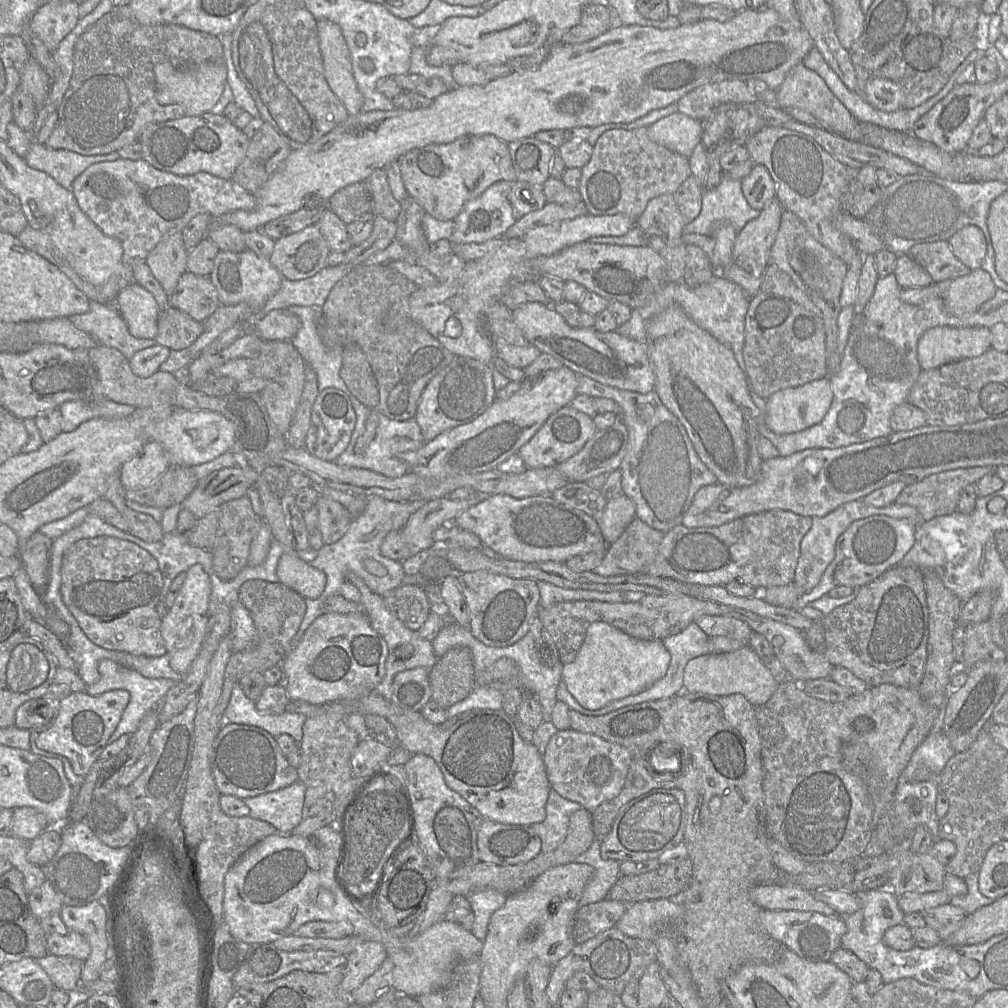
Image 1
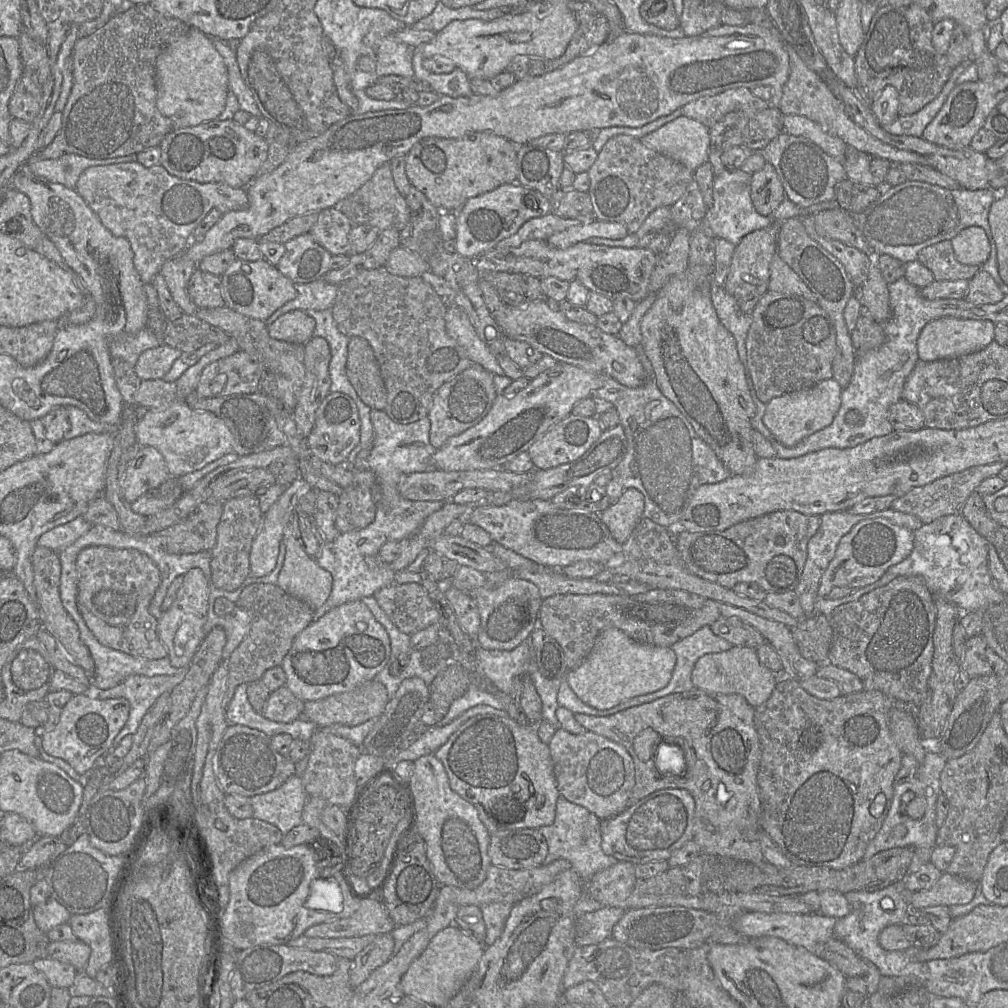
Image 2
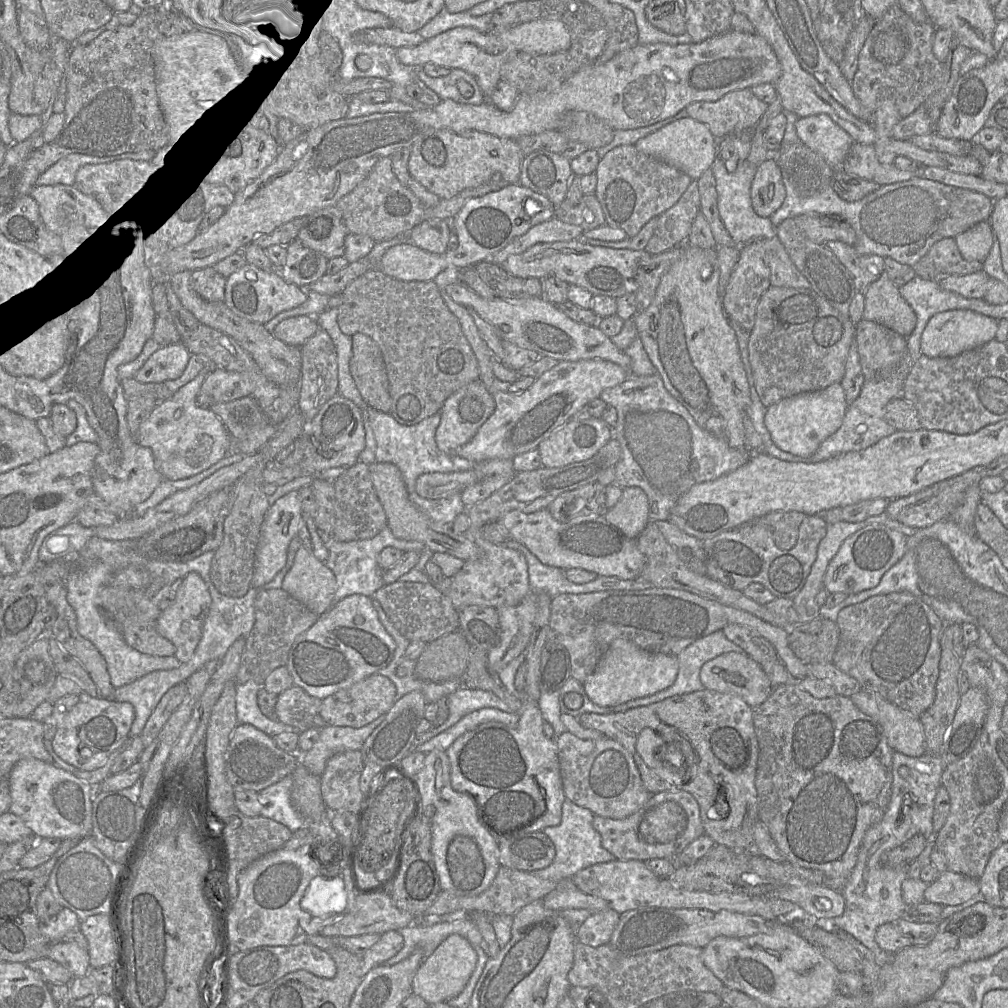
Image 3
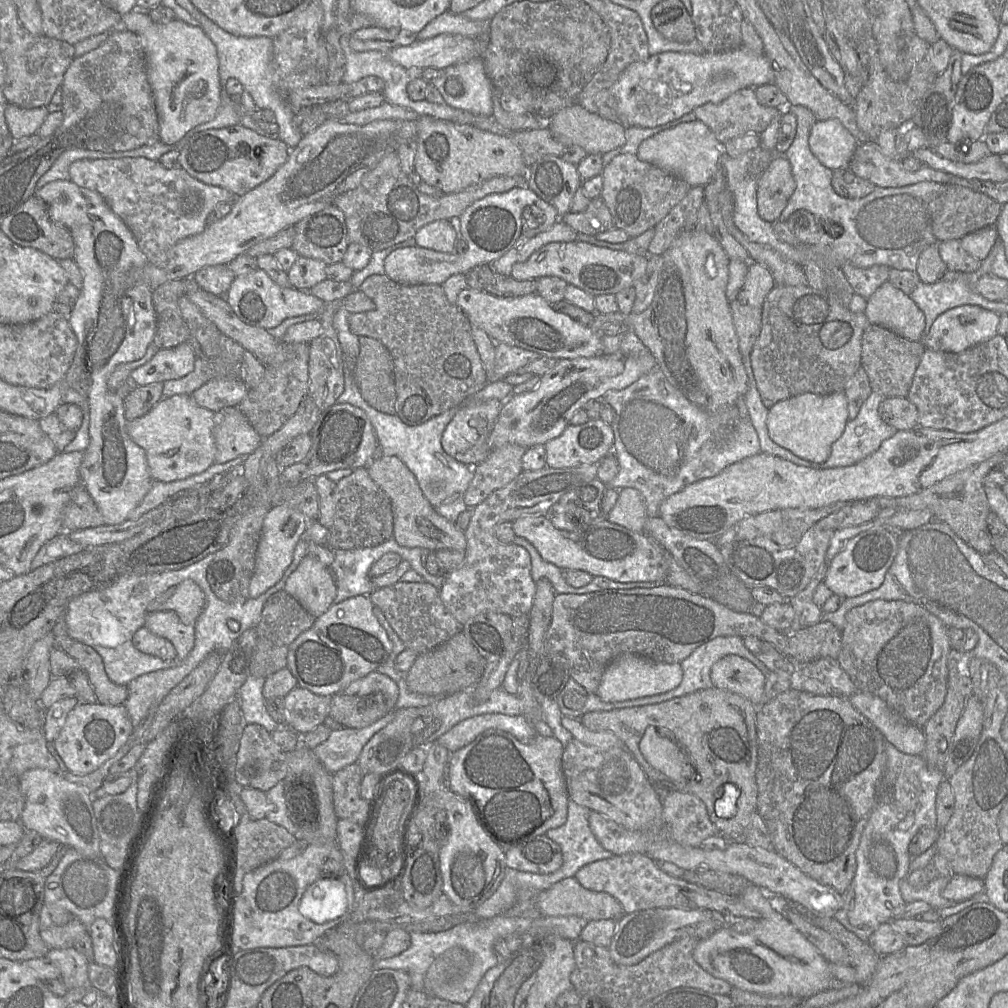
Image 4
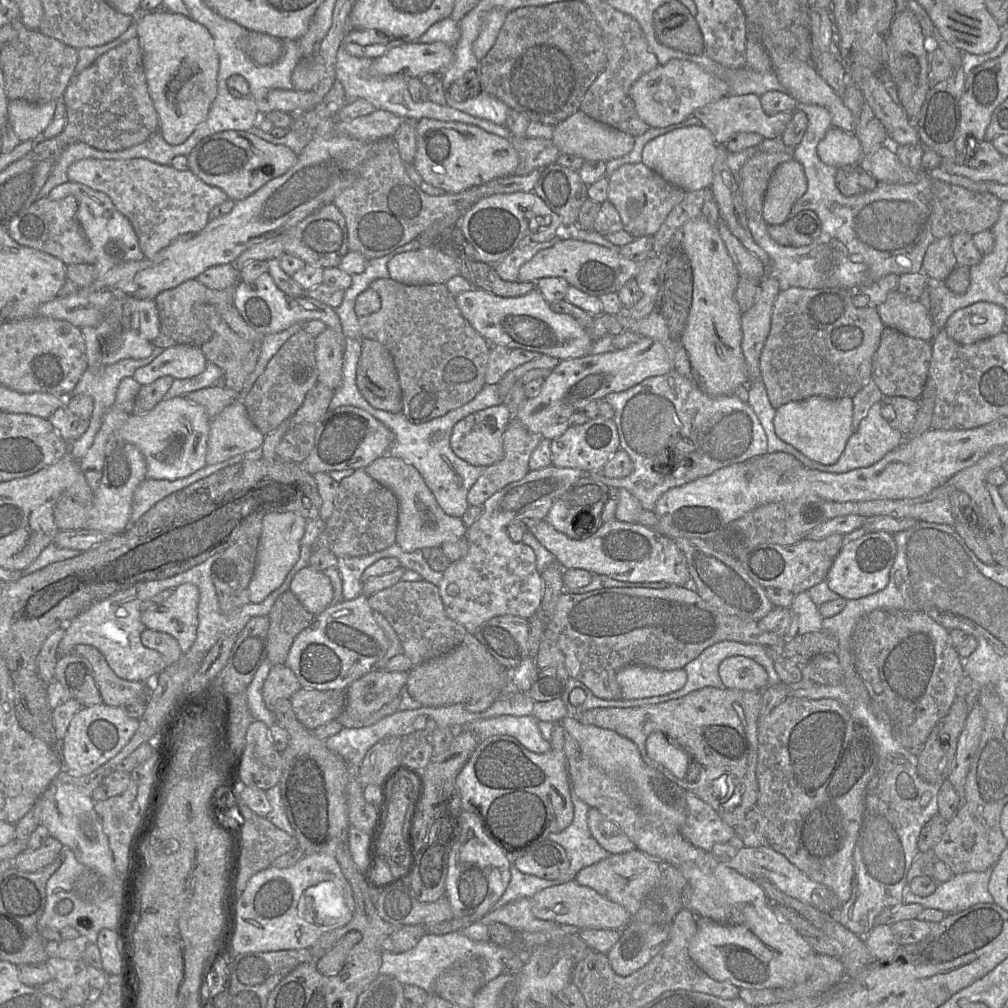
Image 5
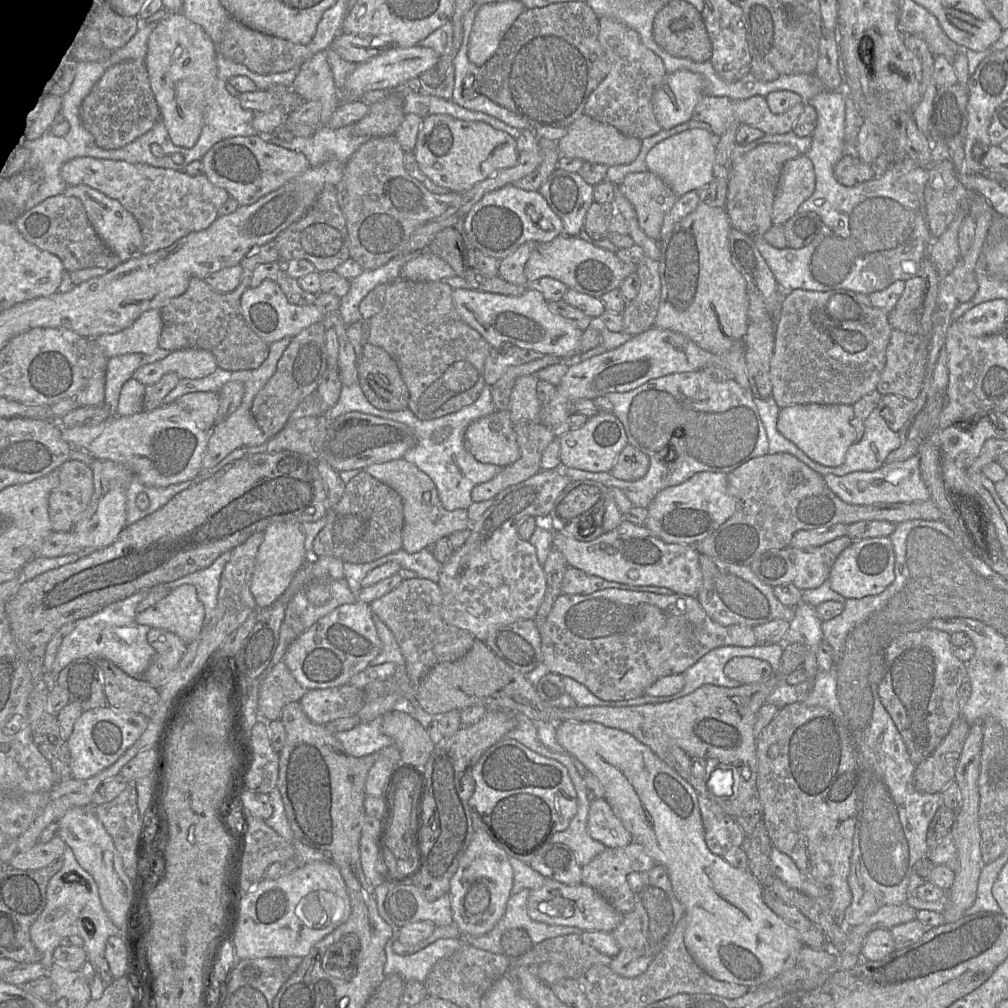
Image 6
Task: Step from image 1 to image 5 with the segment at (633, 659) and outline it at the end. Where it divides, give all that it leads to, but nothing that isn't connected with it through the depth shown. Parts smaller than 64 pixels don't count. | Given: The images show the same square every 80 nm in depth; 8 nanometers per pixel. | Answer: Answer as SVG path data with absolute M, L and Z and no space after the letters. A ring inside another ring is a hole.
M630 665L617 674L621 699L639 699L669 694L681 689L686 680L687 674L684 668L664 671Z

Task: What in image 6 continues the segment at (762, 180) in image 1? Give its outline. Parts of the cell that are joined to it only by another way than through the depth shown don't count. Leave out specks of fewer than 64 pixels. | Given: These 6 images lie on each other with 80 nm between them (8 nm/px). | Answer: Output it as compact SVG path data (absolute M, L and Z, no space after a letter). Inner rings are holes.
M798 155L784 163L772 209L772 223L784 225L797 213L798 207L811 197L816 177L811 160Z

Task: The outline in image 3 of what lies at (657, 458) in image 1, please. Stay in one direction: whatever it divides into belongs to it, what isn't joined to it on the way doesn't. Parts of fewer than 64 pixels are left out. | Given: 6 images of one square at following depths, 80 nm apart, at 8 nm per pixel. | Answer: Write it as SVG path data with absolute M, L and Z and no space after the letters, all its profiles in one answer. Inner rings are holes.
M637 338L624 351L631 359L629 377L621 384L605 389L600 399L617 411L613 437L621 446L621 457L615 467L614 484L621 488L639 487L648 497L649 520L668 520L677 501L695 484L715 480L746 464L750 451L735 448L716 435L702 429L686 408L679 403L665 388L663 380L649 359L640 338Z

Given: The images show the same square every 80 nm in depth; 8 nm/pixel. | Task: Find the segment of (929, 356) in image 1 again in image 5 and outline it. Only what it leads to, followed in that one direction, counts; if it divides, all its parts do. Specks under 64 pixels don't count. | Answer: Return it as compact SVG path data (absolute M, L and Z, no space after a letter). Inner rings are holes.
M976 302L951 314L944 330L957 343L969 345L1003 331L1004 320L1005 308L991 302Z

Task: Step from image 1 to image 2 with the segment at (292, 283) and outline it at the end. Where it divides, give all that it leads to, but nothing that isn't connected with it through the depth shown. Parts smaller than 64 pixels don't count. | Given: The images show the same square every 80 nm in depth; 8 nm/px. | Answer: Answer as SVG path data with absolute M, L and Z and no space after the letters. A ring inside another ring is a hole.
M323 278L305 284L294 283L294 286L297 296L277 309L264 321L267 326L289 311L331 310L338 291L338 285L330 284Z

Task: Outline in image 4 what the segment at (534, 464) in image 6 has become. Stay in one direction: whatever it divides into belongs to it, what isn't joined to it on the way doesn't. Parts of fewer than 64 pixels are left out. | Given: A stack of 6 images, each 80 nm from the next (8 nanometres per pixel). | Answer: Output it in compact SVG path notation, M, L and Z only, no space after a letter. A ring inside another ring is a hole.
M506 444L492 449L484 461L473 467L474 476L464 495L466 506L468 508L474 508L483 502L492 492L514 480L523 471L522 456L527 449L513 444Z

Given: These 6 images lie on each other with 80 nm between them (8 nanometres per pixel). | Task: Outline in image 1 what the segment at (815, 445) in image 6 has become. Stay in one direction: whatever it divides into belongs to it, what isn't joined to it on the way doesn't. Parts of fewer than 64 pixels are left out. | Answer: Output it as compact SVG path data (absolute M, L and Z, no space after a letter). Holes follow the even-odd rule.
M828 377L817 379L798 387L779 390L767 399L765 423L777 434L790 434L818 424L828 412L833 400L833 391Z

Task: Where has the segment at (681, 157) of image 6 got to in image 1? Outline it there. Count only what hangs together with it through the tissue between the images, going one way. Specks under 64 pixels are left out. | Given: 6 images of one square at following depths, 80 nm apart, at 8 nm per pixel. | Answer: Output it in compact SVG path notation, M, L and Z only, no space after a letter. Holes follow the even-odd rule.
M675 112L648 127L648 135L655 143L689 158L702 140L700 120Z

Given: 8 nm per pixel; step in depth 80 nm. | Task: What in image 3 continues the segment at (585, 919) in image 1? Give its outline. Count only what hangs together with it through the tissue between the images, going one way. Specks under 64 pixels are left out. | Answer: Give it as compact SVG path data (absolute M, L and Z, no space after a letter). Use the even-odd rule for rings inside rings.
M613 909L591 913L576 932L576 941L598 947L610 943L621 914Z

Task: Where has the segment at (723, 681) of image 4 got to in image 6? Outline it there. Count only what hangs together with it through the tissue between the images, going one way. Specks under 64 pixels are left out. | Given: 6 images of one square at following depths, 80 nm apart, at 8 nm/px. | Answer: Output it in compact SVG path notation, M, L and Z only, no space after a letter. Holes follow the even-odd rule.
M734 657L724 666L724 673L740 684L755 684L768 680L773 675L771 665L752 657Z

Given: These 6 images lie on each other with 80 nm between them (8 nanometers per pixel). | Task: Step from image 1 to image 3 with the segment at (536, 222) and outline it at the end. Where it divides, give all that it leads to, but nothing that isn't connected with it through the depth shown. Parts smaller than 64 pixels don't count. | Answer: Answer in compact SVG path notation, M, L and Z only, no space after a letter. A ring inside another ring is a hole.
M553 217L533 226L525 234L513 239L503 249L494 254L490 261L501 266L510 255L522 253L537 243L579 239L583 231L579 226L564 223Z

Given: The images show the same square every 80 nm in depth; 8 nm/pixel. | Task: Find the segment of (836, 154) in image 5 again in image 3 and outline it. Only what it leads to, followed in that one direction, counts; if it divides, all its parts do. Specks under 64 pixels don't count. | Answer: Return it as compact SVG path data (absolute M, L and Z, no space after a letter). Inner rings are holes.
M826 114L799 117L796 132L801 142L835 170L841 169L854 144L851 136Z

